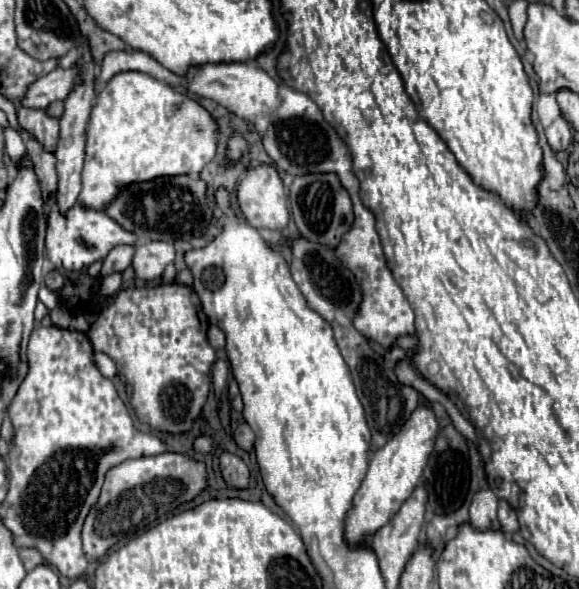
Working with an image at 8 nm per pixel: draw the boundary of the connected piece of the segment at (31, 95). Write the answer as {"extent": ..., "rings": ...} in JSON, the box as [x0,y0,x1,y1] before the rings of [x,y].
{"extent":[21,66,75,110],"rings":[[[75,66],[63,70],[55,68],[47,76],[35,80],[29,84],[25,96],[21,98],[21,106],[33,108],[33,110],[43,110],[47,104],[55,100],[65,100],[65,96],[71,92],[71,82],[75,78]]]}

